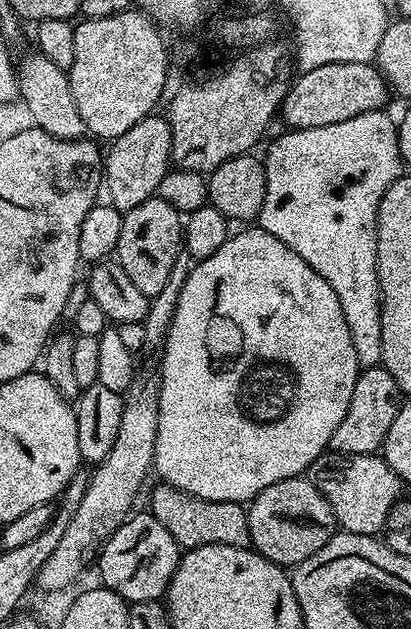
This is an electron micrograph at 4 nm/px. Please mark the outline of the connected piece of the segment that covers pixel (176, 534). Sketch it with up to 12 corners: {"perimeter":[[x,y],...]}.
{"perimeter":[[165,481],[149,514],[180,548],[247,547],[244,504],[202,499]]}

